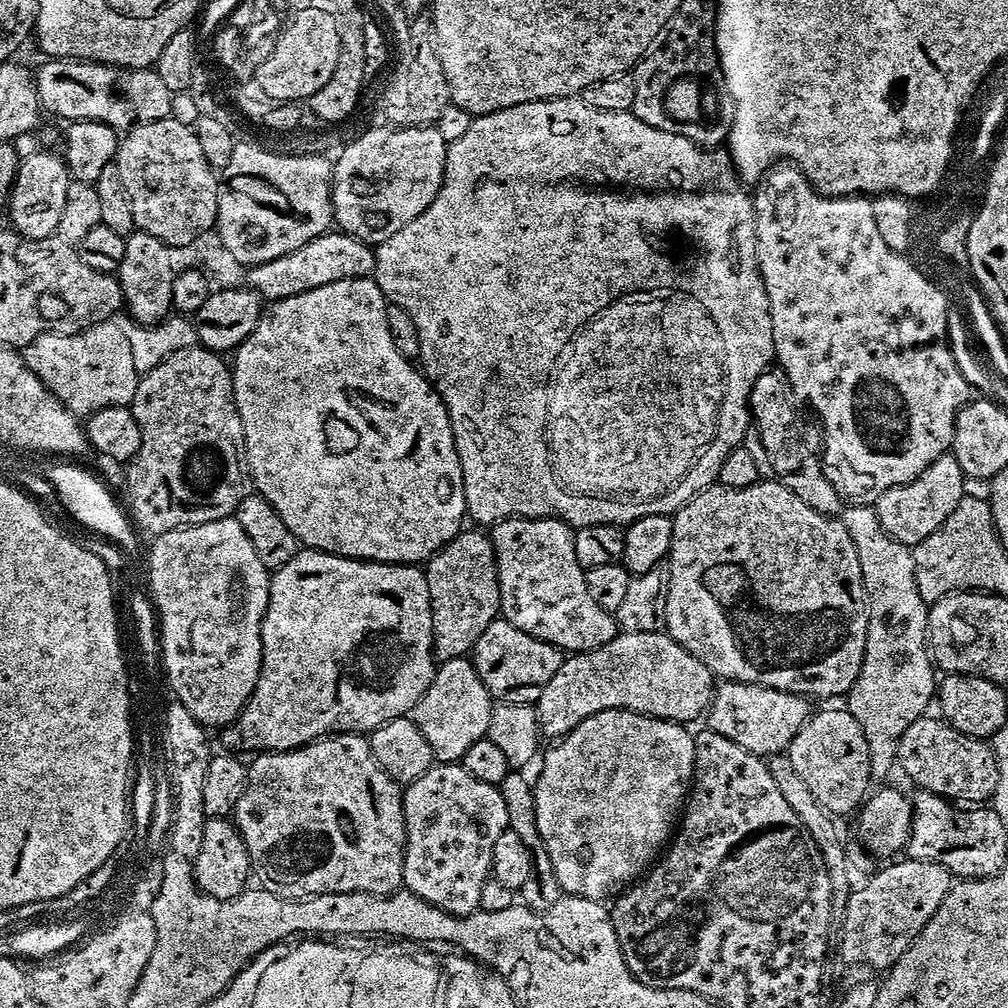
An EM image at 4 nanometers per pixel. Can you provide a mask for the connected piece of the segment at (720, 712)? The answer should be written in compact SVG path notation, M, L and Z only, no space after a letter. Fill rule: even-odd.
M724 682L715 689L707 713L707 727L711 731L722 734L730 742L742 746L755 756L769 758L787 753L794 742L798 730L812 719L814 708L803 696L794 696L790 692L779 692L773 688L763 688L757 684L741 684Z

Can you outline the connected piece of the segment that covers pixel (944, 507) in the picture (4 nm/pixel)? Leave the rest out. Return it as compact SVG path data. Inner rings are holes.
M949 454L938 458L938 462L931 464L918 479L882 494L874 507L886 532L907 548L915 549L916 545L926 542L930 534L941 528L954 510L958 510L966 495L964 483L966 477L960 463L955 455Z

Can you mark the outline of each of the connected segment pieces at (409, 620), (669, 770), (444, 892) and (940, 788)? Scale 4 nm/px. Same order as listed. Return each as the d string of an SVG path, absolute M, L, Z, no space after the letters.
M301 550L297 552L293 560L286 562L286 566L275 569L272 576L270 604L274 604L274 610L268 610L272 618L280 618L282 614L286 616L286 610L288 610L288 616L292 616L292 622L296 622L300 618L300 622L302 622L300 630L302 632L314 632L314 634L320 632L320 634L324 634L320 644L318 644L318 648L322 648L320 650L322 652L322 668L320 668L318 676L314 680L334 682L334 672L338 670L338 666L348 666L352 662L352 664L356 664L354 670L358 670L360 682L366 682L364 684L364 700L360 702L360 710L334 710L336 700L306 700L306 704L297 704L300 708L300 713L298 713L300 728L304 728L304 732L316 732L316 740L323 740L333 734L371 734L386 722L407 717L420 703L421 698L426 694L426 690L430 690L438 667L438 660L432 657L432 650L434 651L437 647L436 631L434 630L434 618L432 617L432 599L430 598L428 577L419 567L407 564L378 564L367 560L349 560L347 556L333 556L331 552Z
M610 710L586 718L569 736L563 737L557 744L560 744L557 748L549 750L548 757L544 760L544 769L540 772L540 781L537 779L534 784L536 809L538 810L538 830L542 834L546 850L550 854L550 862L554 866L554 874L558 878L561 889L570 896L581 896L587 900L604 902L607 901L607 896L613 895L612 897L615 897L625 886L631 885L637 878L643 877L649 865L661 855L662 849L673 839L674 827L672 828L672 823L675 820L677 823L678 813L694 783L696 741L693 733L685 725L673 724L670 720L656 720L652 716L639 716L637 712Z
M437 763L429 772L422 774L422 778L418 778L412 784L407 785L403 789L402 795L404 797L404 821L406 822L406 834L408 835L408 845L404 848L404 888L427 902L429 909L440 908L447 912L449 916L461 918L475 916L477 912L481 911L482 890L486 886L486 882L493 879L494 842L498 842L498 838L502 838L502 834L509 831L506 802L502 798L499 788L490 786L486 782L478 782L478 778L474 778L474 774L466 771L463 763Z
M940 718L914 722L914 726L902 734L896 759L899 771L904 771L920 790L933 792L949 802L965 800L976 804L972 806L984 806L998 790L998 762L991 747L985 741L962 734Z

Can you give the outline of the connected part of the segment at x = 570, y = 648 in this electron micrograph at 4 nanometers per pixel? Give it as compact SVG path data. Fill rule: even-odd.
M509 518L499 521L490 535L500 569L500 610L503 619L518 626L518 630L553 644L565 654L593 652L616 640L616 617L598 606L590 594L587 571L578 562L578 554L574 550L576 533L572 525L555 518Z

